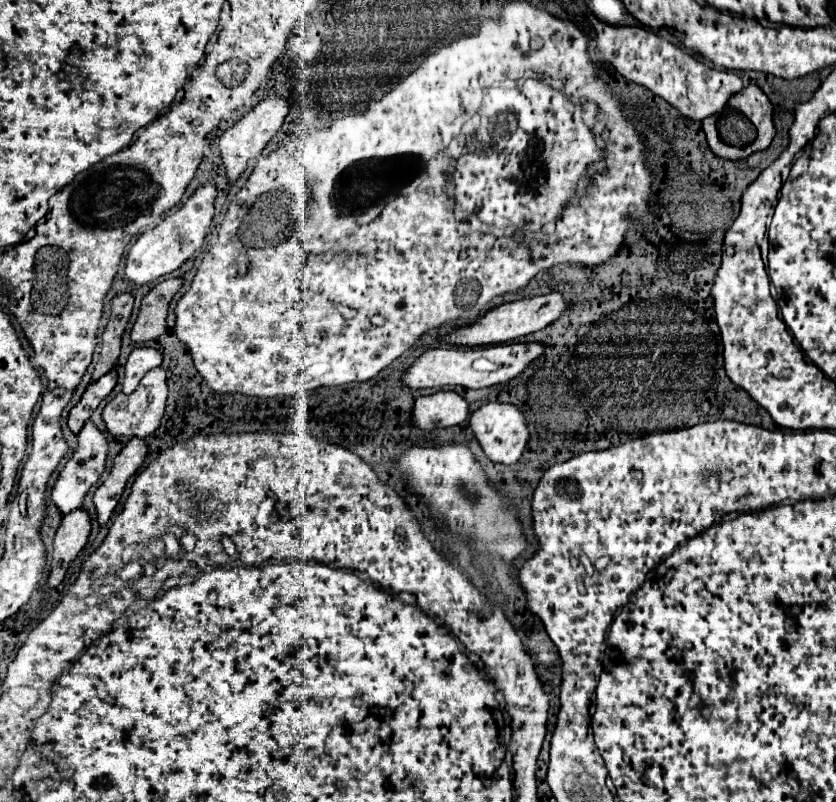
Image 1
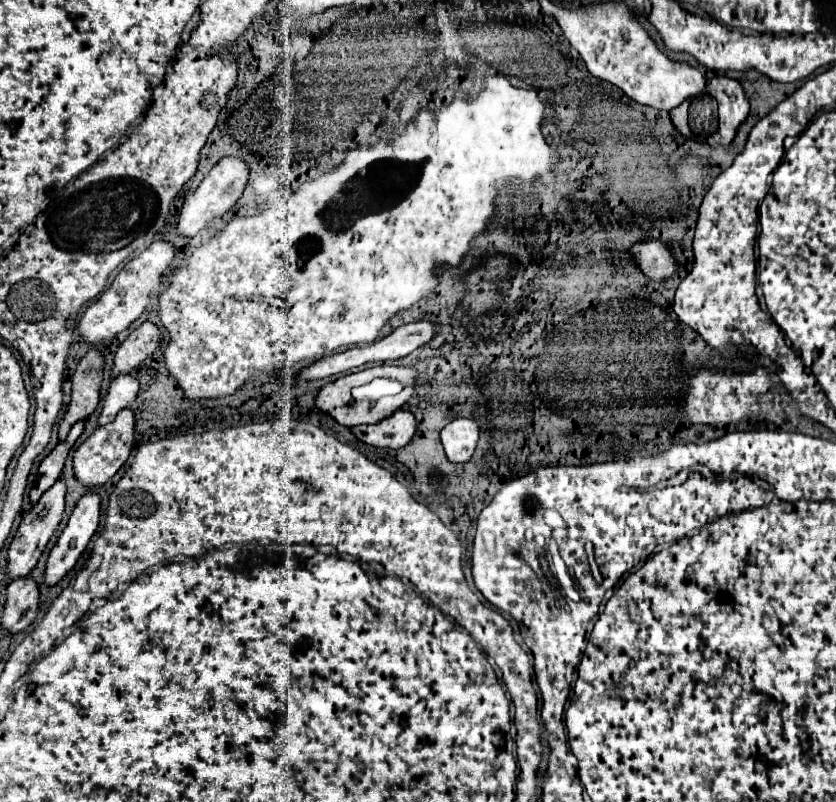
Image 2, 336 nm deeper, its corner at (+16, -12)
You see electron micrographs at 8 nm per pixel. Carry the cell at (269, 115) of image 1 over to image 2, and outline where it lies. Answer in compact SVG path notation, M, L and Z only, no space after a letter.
M222 158L212 170L210 174L200 182L200 186L194 190L194 194L190 194L184 200L184 206L180 210L178 216L178 234L184 238L192 238L198 234L198 230L206 228L208 222L212 222L216 216L226 214L242 196L244 188L246 188L246 180L248 180L248 166L240 160L240 158Z

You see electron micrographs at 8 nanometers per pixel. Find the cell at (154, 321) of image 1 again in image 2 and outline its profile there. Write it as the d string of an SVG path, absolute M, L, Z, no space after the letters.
M144 322L140 328L136 328L118 348L114 356L114 366L112 366L112 378L120 374L130 374L136 370L146 358L152 356L152 352L160 346L162 342L162 332L158 326L152 322Z

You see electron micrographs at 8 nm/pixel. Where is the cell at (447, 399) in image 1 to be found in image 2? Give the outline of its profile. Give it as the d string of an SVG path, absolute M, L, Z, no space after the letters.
M396 410L392 416L368 424L368 426L352 426L352 434L370 446L376 448L404 448L416 434L416 420L408 410Z

